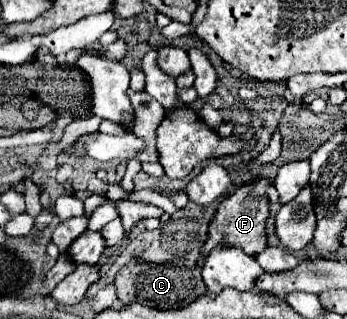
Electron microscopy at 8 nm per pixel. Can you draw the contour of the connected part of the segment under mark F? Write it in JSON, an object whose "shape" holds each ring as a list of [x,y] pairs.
{"shape":[[[256,179],[240,185],[232,195],[228,195],[220,205],[218,211],[210,223],[208,239],[204,243],[202,255],[208,255],[218,245],[230,245],[240,247],[244,253],[256,255],[266,247],[266,221],[270,215],[270,201],[268,201],[268,189],[272,187],[270,179]]]}

